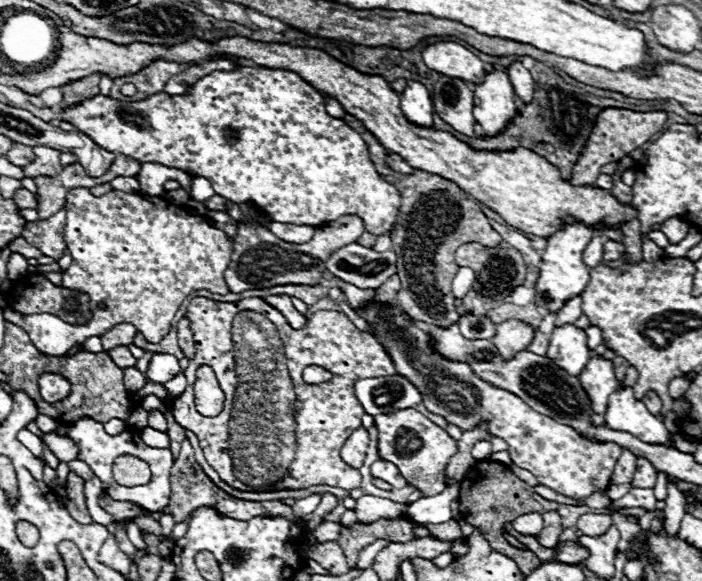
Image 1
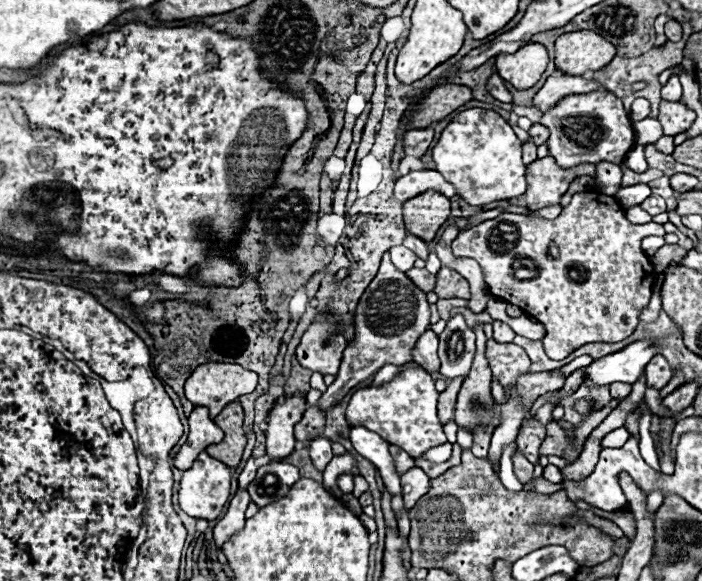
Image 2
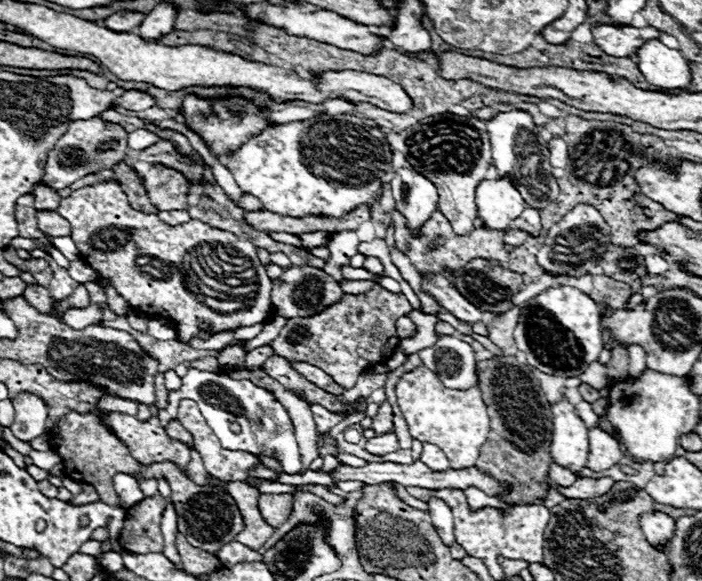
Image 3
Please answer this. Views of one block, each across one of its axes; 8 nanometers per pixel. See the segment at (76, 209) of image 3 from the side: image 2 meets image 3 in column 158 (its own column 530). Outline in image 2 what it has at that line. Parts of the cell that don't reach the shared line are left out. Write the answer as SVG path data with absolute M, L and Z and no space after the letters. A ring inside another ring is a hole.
M580 192L580 194L574 194L572 196L572 202L568 206L562 208L560 216L554 218L554 220L542 220L542 218L528 218L528 216L522 216L522 214L500 214L498 218L494 220L486 220L466 232L460 232L454 242L452 242L452 254L456 258L474 258L480 266L482 266L482 274L484 274L484 282L490 290L492 296L498 296L502 300L506 300L508 304L514 304L514 306L520 306L528 316L532 316L534 320L538 320L544 328L546 328L546 338L542 338L542 344L544 344L544 350L546 354L552 358L552 360L564 360L568 354L572 354L574 350L578 350L580 346L584 344L590 344L590 342L620 342L624 338L628 338L636 326L638 326L638 316L642 314L642 310L648 306L650 302L650 296L652 296L652 278L654 278L654 266L650 262L650 258L642 252L640 248L640 242L646 238L646 236L652 236L652 234L664 234L662 228L656 228L660 224L654 224L654 222L648 222L648 224L630 224L622 212L622 206L618 204L616 198L612 196L606 196L606 194L596 194L596 192ZM510 224L516 228L516 240L514 244L510 244ZM524 260L530 260L534 266L536 266L536 276L530 278L530 280L518 280L514 276L514 266L516 262L524 262Z

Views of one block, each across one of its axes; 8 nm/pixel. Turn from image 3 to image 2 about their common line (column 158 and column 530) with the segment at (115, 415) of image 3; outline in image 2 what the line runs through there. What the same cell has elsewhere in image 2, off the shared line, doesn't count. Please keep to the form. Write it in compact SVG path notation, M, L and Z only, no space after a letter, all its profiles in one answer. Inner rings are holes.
M533 417L525 423L522 432L518 434L516 444L518 444L518 450L522 450L522 454L532 464L538 464L538 458L540 458L538 450L540 450L540 444L544 438L546 438L545 426L540 426L540 423Z

